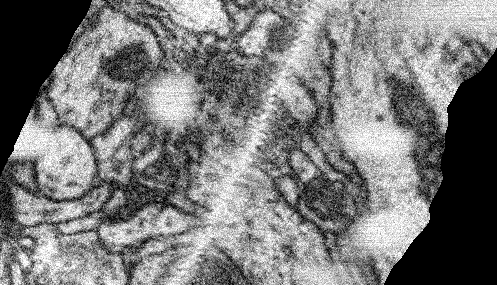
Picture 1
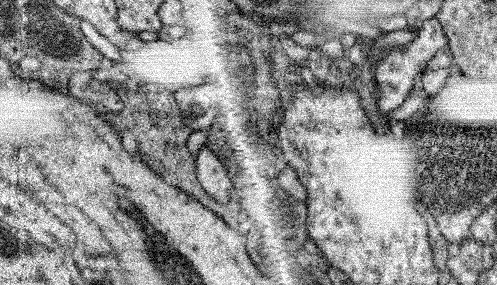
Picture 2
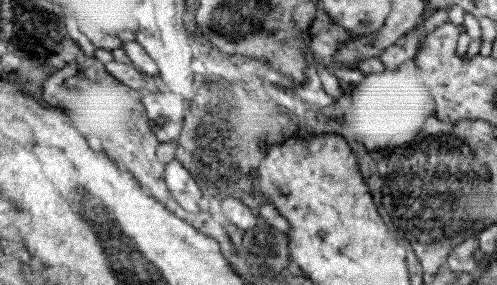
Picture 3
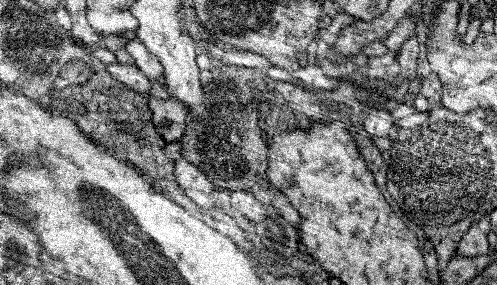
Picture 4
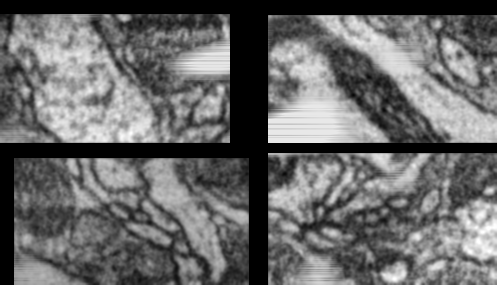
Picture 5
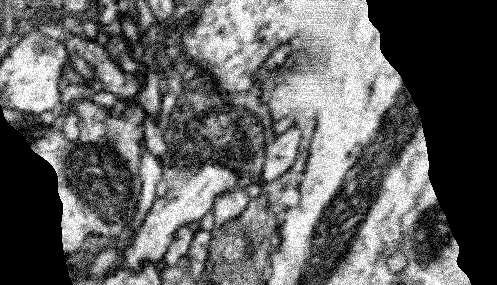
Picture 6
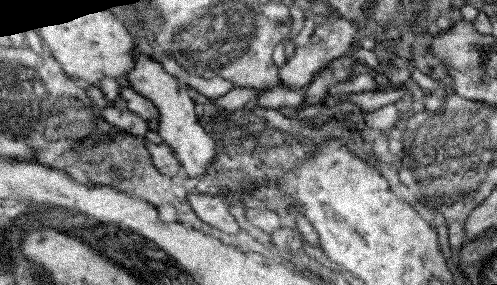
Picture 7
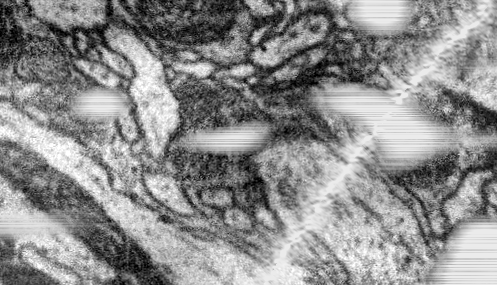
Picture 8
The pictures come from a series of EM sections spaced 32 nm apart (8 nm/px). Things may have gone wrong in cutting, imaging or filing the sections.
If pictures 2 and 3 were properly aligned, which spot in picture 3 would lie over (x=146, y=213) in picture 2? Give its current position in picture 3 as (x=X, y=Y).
(x=111, y=218)

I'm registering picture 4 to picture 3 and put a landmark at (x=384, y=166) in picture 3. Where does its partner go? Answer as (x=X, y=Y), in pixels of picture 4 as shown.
(x=386, y=152)

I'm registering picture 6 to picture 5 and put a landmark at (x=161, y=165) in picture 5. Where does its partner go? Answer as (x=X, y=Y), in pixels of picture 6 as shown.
(x=126, y=258)

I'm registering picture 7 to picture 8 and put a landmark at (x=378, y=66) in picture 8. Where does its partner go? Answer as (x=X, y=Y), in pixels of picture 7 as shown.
(x=409, y=71)

